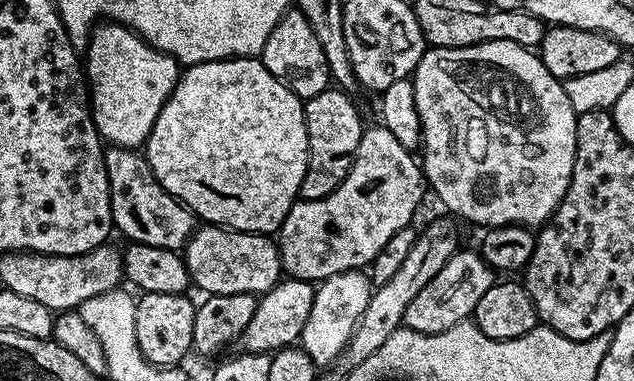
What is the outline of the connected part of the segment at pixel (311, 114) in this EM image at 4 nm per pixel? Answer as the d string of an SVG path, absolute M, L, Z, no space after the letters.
M327 87L320 95L305 98L310 162L306 168L304 183L298 192L301 200L315 201L332 195L332 191L336 191L336 187L340 187L340 183L348 175L351 158L357 154L364 128L362 117L350 97L353 96L341 88Z

